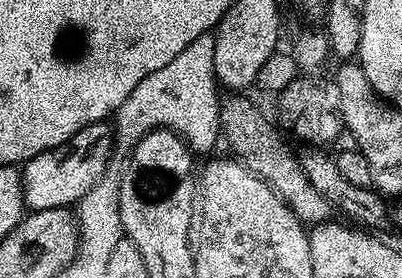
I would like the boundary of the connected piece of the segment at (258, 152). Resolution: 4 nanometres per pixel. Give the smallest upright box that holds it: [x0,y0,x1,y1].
[219,94,333,226]

